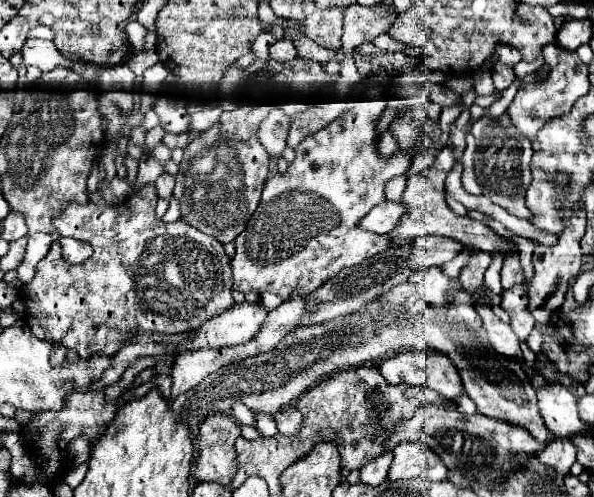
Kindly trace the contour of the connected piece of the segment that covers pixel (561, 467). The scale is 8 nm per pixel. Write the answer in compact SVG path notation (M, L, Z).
M557 440L557 442L551 442L547 448L543 448L537 454L537 458L539 458L539 462L543 462L551 470L555 470L557 474L567 476L571 464L575 462L575 454L577 454L577 448L573 448L571 442Z

